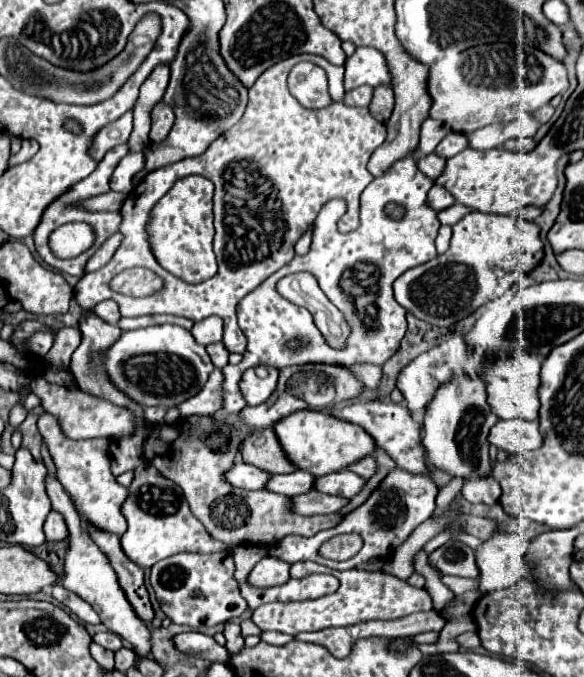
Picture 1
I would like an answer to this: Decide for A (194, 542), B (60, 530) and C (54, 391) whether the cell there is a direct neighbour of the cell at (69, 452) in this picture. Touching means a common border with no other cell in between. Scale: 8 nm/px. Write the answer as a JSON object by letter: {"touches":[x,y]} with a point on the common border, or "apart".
{"A":{"touches":[122,512]},"B":"apart","C":{"touches":[70,437]}}

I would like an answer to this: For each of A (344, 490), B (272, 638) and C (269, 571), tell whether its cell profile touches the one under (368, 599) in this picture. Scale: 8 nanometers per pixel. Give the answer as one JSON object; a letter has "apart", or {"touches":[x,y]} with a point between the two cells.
{"A":"apart","B":{"touches":[279,632]},"C":{"touches":[289,571]}}

